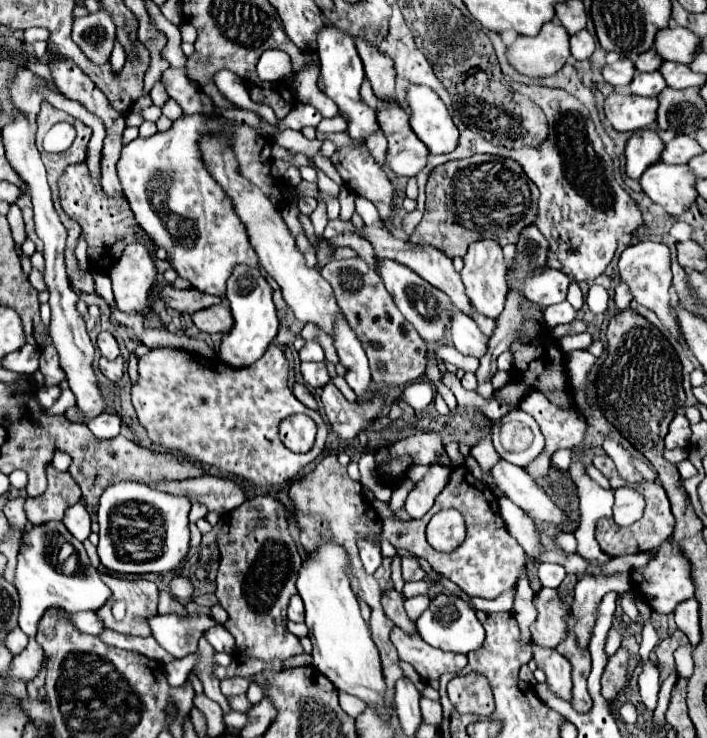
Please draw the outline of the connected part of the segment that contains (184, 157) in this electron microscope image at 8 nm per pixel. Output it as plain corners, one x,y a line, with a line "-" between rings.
202,114
182,116
178,122
172,124
168,132
158,132
150,138
138,136
130,144
124,144
122,158
118,160
118,178
122,182
124,196
128,198
130,208
136,216
136,222
144,228
144,232
158,248
164,248
168,252
168,262
180,278
188,280
196,290
214,296
226,294
226,280
236,264
244,262
250,266
258,266
256,252
248,242
248,234
242,222
234,214
232,200
214,182
214,178
210,178
198,150
198,138
220,128
222,120
218,118
204,118

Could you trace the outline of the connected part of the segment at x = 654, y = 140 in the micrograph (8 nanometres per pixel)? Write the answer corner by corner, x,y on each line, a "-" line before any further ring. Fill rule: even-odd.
638,130
626,144
626,174
638,180
644,170
660,160
662,138
654,130

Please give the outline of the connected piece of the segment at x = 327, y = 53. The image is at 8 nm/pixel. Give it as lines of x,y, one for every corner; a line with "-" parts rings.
324,24
318,32
316,32
316,54
320,58
320,78
318,78
318,88
332,98
340,112
344,112
348,116
348,130
352,132
350,136
354,138
366,138
368,134
372,134
374,130
378,130
378,122
376,122
376,112
372,112
362,100
360,100
360,84
364,80
364,68
362,68
362,60
356,52
354,46
354,38
350,34
346,34
344,30
338,30
332,24

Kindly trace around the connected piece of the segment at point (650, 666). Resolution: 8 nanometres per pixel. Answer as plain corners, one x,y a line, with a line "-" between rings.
646,660
642,664
640,676
638,676
638,692
642,696
642,706
646,710
646,716
652,714
658,702
658,690
660,690
660,674
654,662

